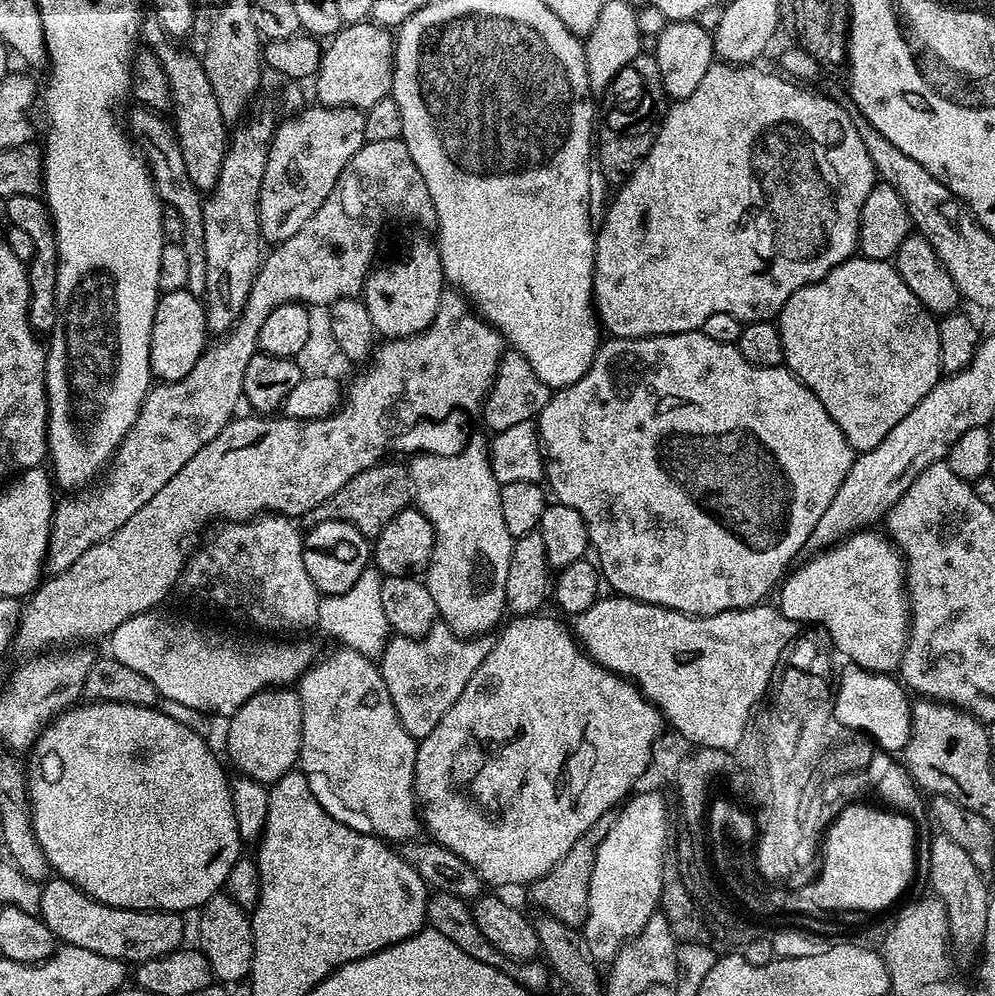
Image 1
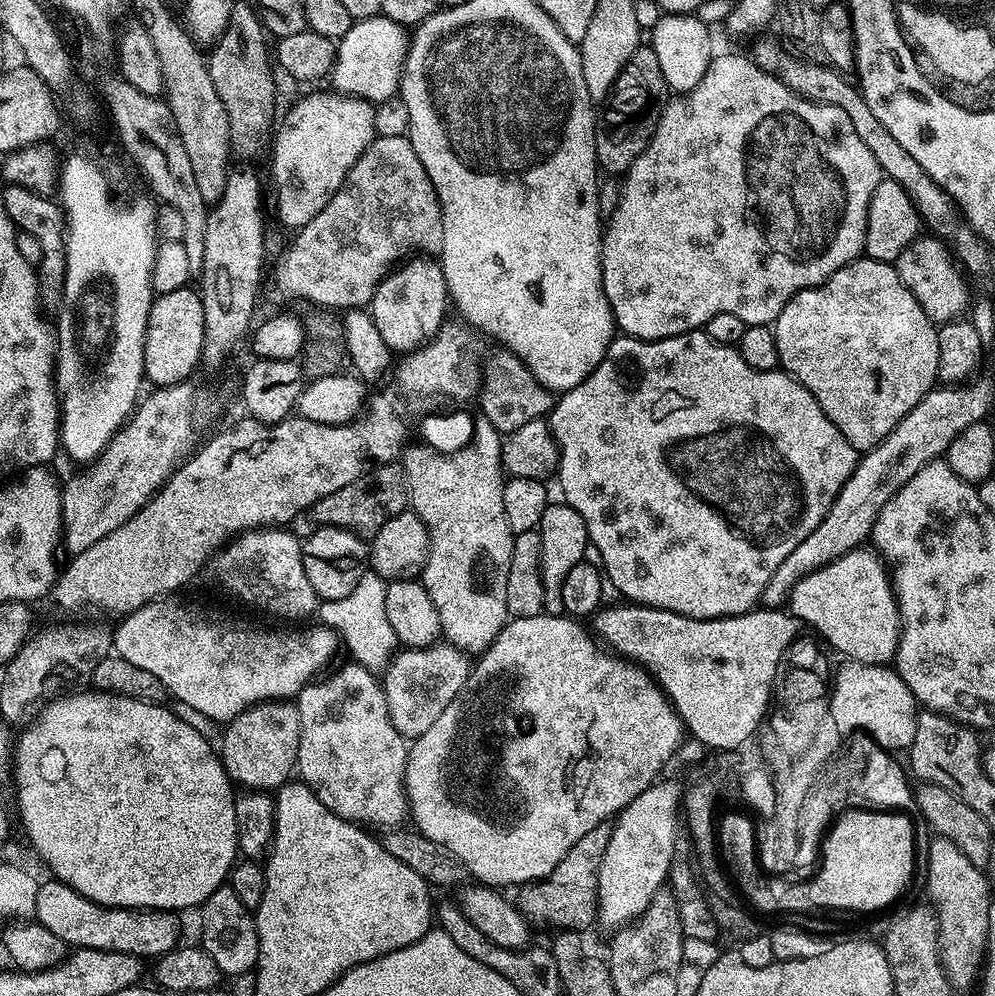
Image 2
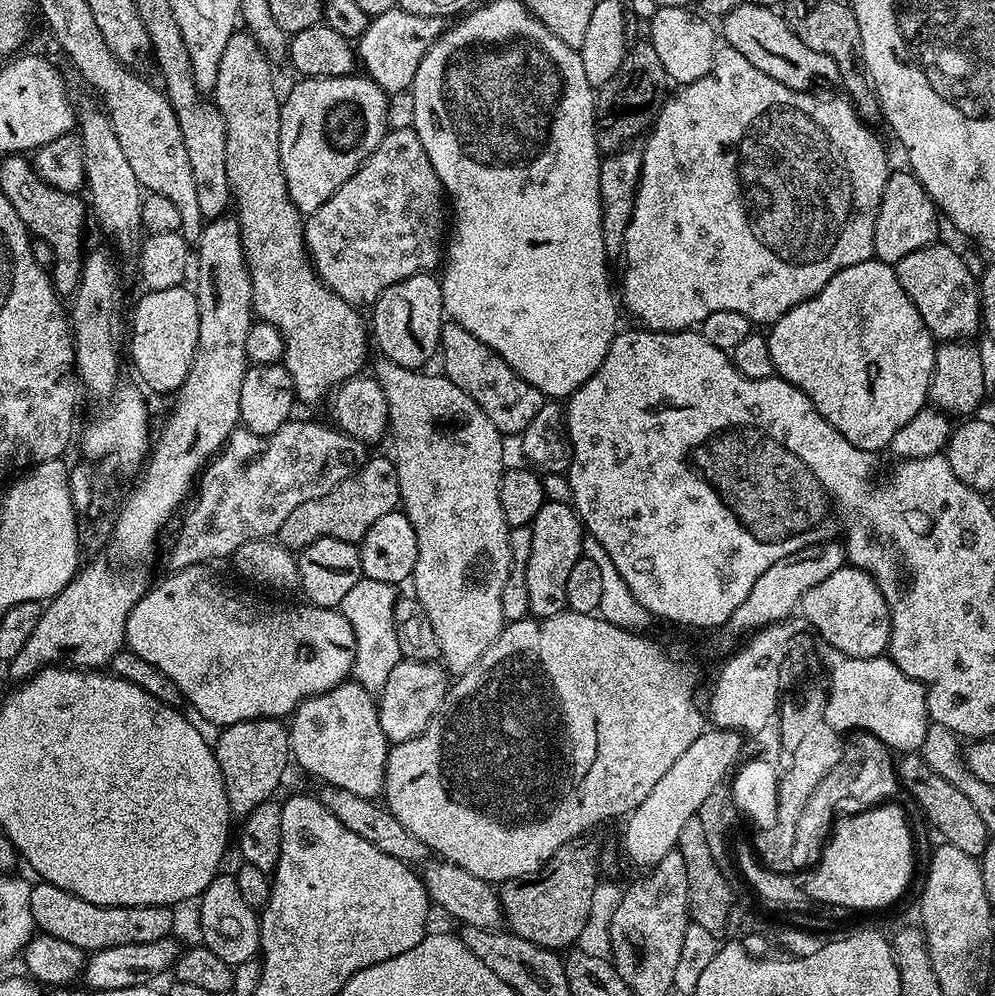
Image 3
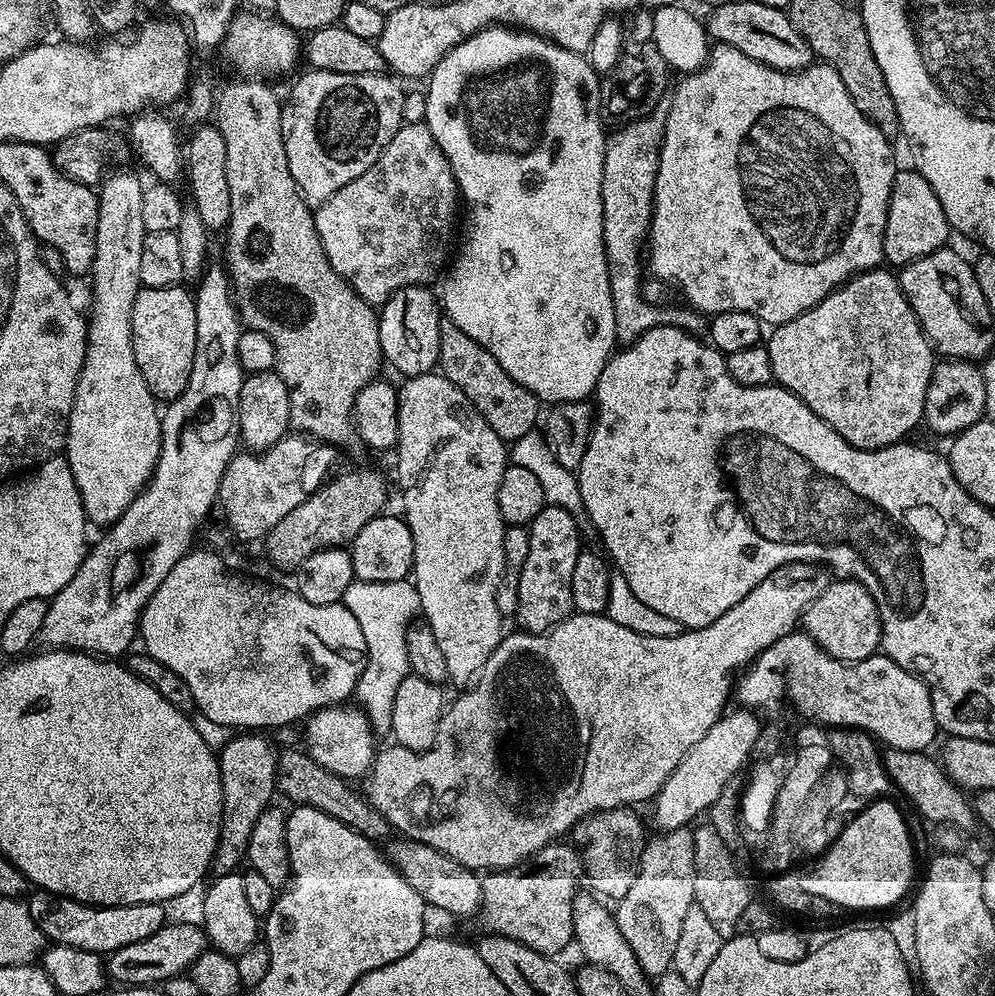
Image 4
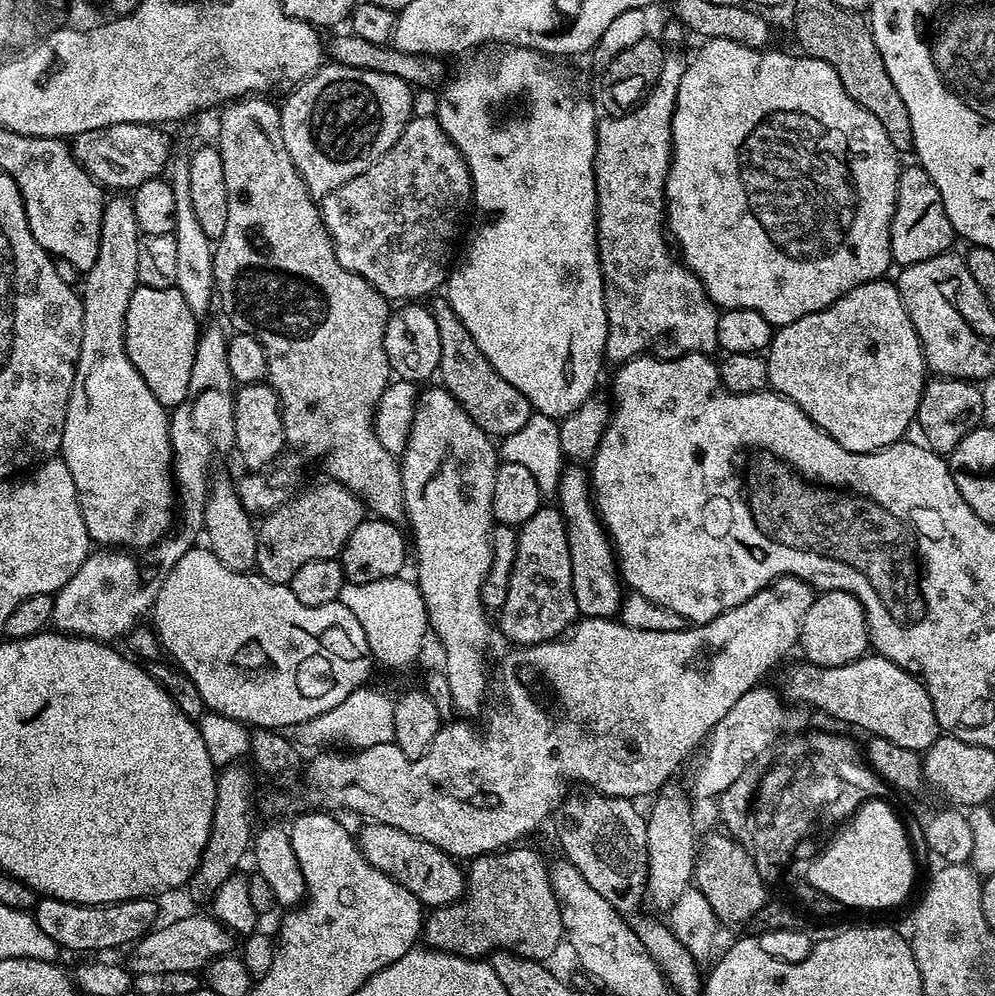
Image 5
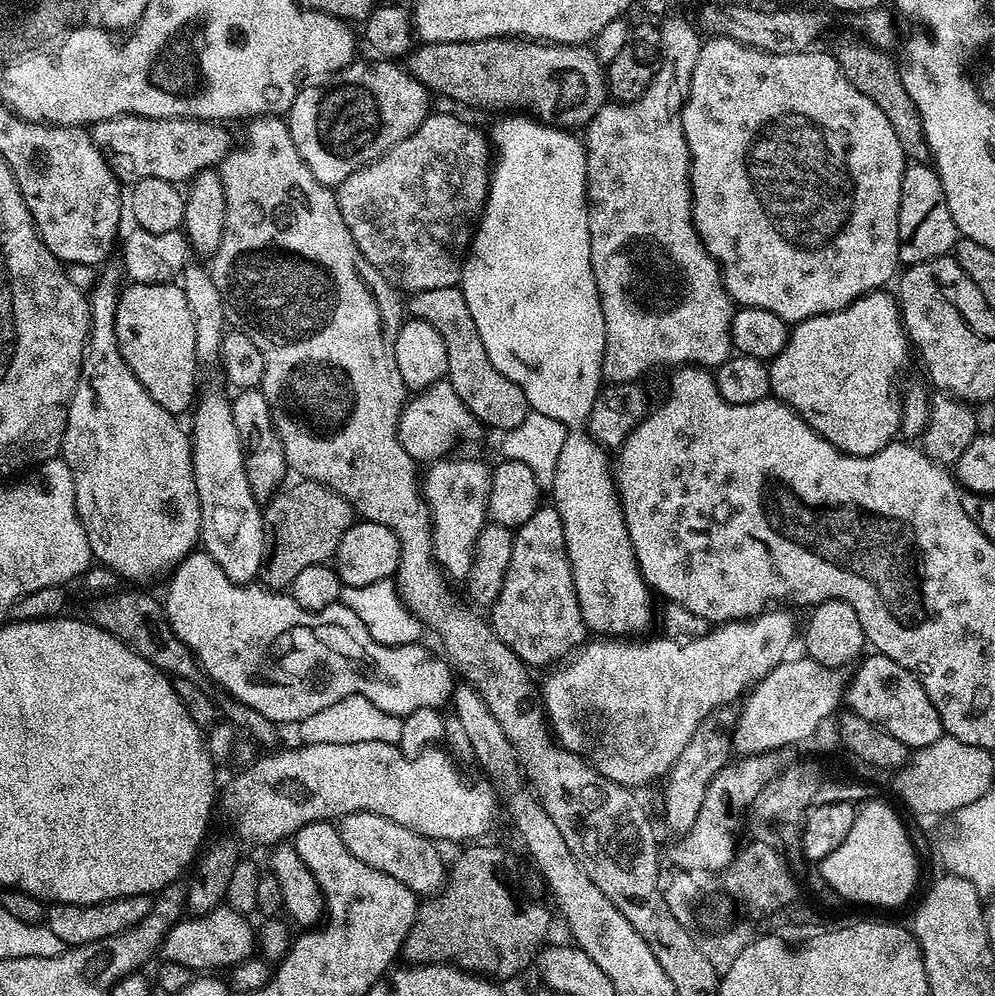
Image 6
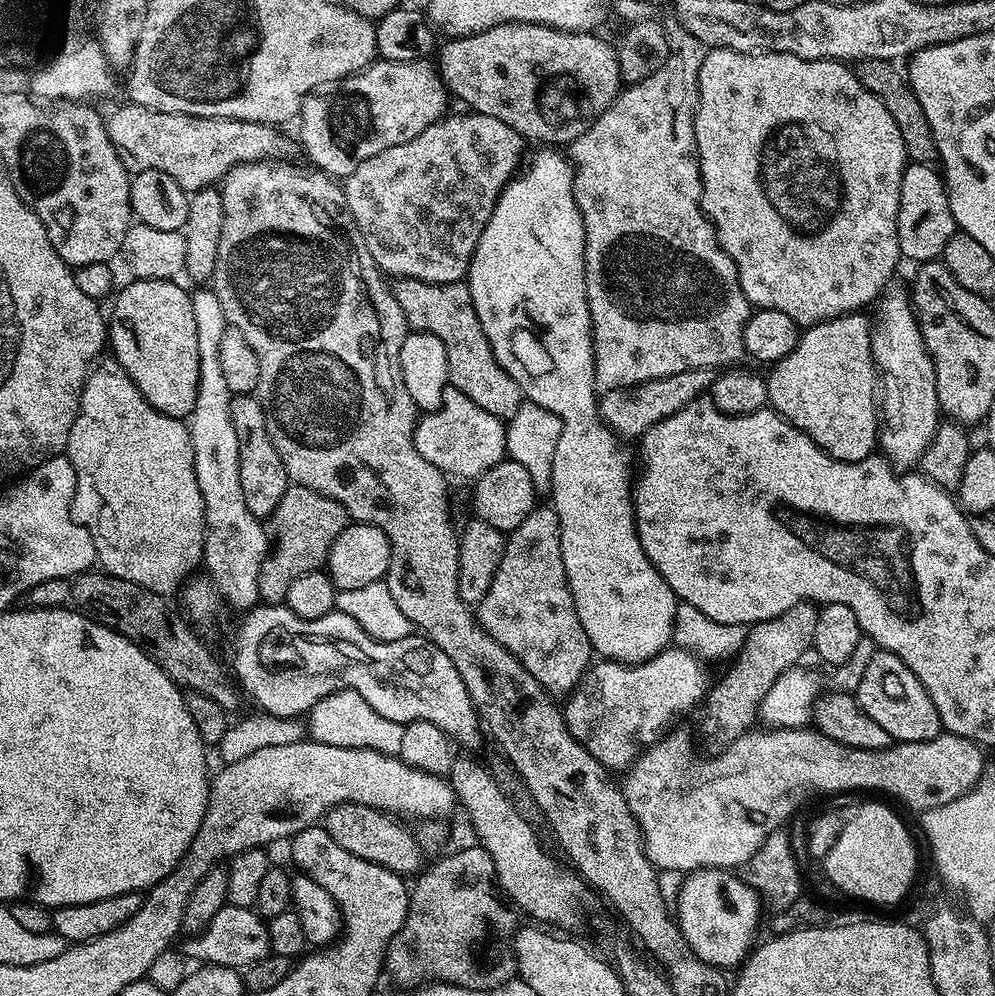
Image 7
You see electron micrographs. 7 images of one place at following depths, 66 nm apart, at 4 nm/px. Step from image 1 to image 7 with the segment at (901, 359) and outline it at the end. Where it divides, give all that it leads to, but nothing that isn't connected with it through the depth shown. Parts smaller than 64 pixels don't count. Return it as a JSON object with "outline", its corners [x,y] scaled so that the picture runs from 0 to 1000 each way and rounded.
{"outline":[[[867,312],[851,313],[848,317],[842,319],[834,319],[825,325],[813,325],[804,334],[804,341],[798,347],[798,351],[794,351],[794,355],[790,355],[790,359],[781,361],[775,366],[774,372],[771,374],[772,383],[772,405],[777,414],[780,414],[786,420],[794,423],[802,432],[806,432],[818,443],[824,451],[830,456],[834,456],[839,462],[846,464],[862,464],[869,462],[871,458],[877,457],[882,450],[882,370],[880,361],[876,357],[876,326],[877,322],[868,318]]]}

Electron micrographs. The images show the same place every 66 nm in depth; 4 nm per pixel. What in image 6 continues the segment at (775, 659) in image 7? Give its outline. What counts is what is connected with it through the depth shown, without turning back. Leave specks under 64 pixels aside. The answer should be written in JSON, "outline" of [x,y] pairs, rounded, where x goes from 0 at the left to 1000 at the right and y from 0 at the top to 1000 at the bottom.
{"outline":[[[732,713],[715,715],[704,726],[693,745],[689,745],[689,753],[681,757],[678,769],[671,775],[671,788],[667,791],[667,827],[673,834],[679,835],[678,837],[686,837],[695,832],[706,813],[706,805],[710,801],[714,785],[733,764],[732,757],[736,757],[738,753],[734,734],[737,723],[737,716],[732,716]]]}

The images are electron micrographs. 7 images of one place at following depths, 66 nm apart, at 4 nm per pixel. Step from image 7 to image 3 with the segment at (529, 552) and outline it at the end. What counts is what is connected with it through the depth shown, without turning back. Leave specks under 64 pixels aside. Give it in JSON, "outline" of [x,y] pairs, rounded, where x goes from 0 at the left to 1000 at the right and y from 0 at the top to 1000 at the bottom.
{"outline":[[[548,501],[545,512],[535,521],[533,564],[529,566],[529,588],[533,592],[533,615],[536,619],[560,618],[571,610],[569,584],[577,564],[586,559],[586,538],[589,535],[583,517],[574,505]]]}

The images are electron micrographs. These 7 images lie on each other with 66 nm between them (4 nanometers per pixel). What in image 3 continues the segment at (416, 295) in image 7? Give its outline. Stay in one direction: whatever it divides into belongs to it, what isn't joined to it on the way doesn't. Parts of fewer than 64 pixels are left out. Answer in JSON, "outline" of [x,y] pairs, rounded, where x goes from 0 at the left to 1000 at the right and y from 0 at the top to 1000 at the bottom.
{"outline":[[[450,323],[443,329],[440,357],[446,360],[445,377],[456,384],[456,388],[468,392],[468,396],[480,404],[484,416],[488,416],[505,436],[526,436],[533,424],[537,424],[537,416],[541,416],[549,404],[546,394],[533,388],[533,384],[526,382],[502,355],[492,351],[490,345],[480,343],[480,339],[476,339],[476,335],[469,333],[463,325]]]}

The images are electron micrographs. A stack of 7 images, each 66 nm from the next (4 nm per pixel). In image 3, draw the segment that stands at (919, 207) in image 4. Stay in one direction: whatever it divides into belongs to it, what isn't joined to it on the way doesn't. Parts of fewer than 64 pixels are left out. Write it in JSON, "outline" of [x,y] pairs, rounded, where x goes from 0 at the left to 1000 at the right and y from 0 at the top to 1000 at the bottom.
{"outline":[[[897,172],[886,191],[886,203],[882,207],[882,219],[878,225],[878,257],[887,265],[899,267],[911,255],[927,251],[932,245],[942,244],[945,235],[946,214],[933,192],[916,172]]]}

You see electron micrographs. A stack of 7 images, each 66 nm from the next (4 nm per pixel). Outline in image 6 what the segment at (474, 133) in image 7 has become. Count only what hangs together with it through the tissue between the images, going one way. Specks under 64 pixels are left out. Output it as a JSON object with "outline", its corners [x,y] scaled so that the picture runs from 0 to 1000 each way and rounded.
{"outline":[[[437,112],[427,116],[420,127],[420,131],[416,135],[412,135],[412,139],[400,143],[393,151],[384,154],[379,161],[374,161],[368,167],[356,171],[356,175],[352,175],[352,179],[348,179],[348,183],[344,183],[337,190],[338,205],[342,208],[344,219],[352,231],[360,251],[389,279],[395,289],[402,291],[406,288],[410,295],[440,291],[441,289],[457,289],[461,286],[462,268],[466,266],[468,247],[474,244],[474,235],[478,232],[478,226],[485,214],[486,205],[490,202],[492,149],[487,138],[485,141],[466,120],[461,120],[458,116],[449,116],[446,112]]]}

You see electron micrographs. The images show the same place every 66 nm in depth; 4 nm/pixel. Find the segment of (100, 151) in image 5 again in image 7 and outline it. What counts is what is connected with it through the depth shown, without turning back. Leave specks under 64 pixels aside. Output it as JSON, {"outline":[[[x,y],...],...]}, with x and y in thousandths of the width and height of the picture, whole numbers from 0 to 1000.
{"outline":[[[125,102],[113,117],[108,117],[107,123],[111,143],[130,174],[163,171],[190,195],[220,186],[235,167],[280,158],[285,149],[284,139],[272,124],[156,112],[132,102]]]}

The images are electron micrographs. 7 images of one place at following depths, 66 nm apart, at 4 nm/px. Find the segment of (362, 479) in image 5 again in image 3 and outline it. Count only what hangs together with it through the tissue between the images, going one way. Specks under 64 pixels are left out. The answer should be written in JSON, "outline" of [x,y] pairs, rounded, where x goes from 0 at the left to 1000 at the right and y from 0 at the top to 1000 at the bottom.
{"outline":[[[237,30],[219,67],[219,80],[215,103],[227,122],[227,179],[233,188],[235,216],[241,223],[241,238],[245,261],[253,284],[253,312],[262,321],[275,326],[285,340],[285,370],[295,384],[297,401],[304,407],[318,406],[329,399],[339,388],[363,372],[372,349],[372,333],[368,321],[361,317],[355,306],[334,293],[318,276],[318,270],[306,244],[307,218],[293,206],[293,200],[283,175],[279,155],[281,134],[281,103],[275,98],[271,82],[271,66],[259,42],[248,30]]]}

